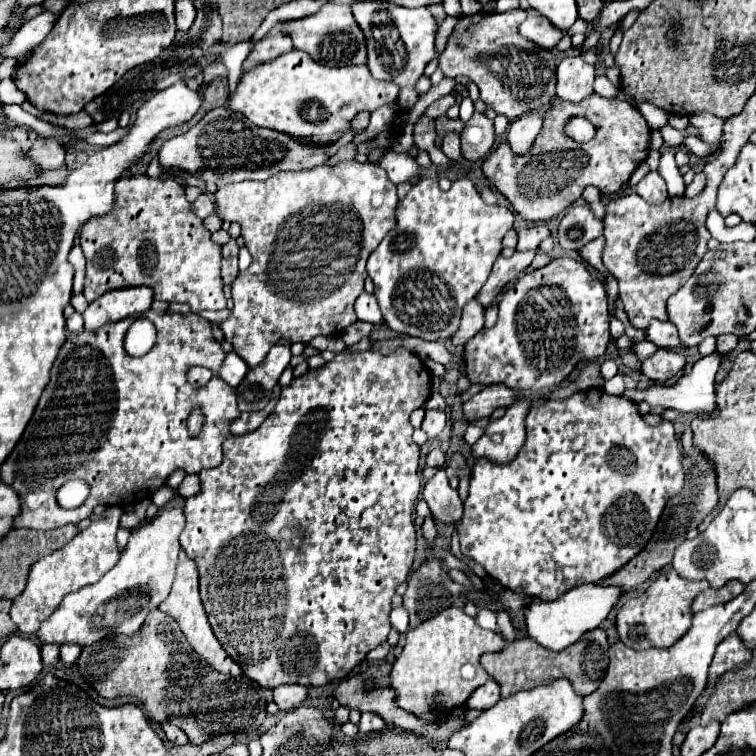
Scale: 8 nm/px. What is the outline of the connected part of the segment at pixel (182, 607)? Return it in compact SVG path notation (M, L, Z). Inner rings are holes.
M181 550L179 552L179 562L177 562L177 578L175 578L175 584L171 588L171 594L165 602L159 604L159 610L169 614L181 628L181 632L185 634L189 646L211 666L215 668L217 672L223 672L223 674L229 674L229 676L239 676L243 674L243 670L227 656L227 652L221 648L219 640L215 638L209 622L207 622L207 616L205 616L205 610L203 610L203 604L201 604L201 598L199 598L199 580L197 580L197 566L193 564L193 560L189 560L185 556L185 552Z

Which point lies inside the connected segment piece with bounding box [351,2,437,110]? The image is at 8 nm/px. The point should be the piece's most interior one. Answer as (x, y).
(400, 42)

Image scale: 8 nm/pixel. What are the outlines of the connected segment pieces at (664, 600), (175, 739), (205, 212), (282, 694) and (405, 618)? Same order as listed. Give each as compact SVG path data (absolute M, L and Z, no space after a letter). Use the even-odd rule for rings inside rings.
M667 570L661 576L657 576L649 590L637 598L631 598L625 606L617 612L617 630L621 636L621 642L633 650L647 650L647 648L669 648L677 640L685 636L685 632L691 626L693 600L709 590L709 584L705 580L693 582L677 576L677 572Z
M165 722L165 724L161 724L161 728L163 728L163 732L165 732L165 736L167 736L167 740L169 740L169 742L179 744L179 746L189 742L189 740L187 740L187 734L185 734L183 730L179 730L177 726L173 726L173 724Z
M201 194L201 196L193 202L193 212L195 212L201 220L205 220L209 214L215 212L215 206L213 206L213 202L211 202L211 198L209 198L207 194Z
M287 684L287 686L277 686L273 690L273 694L275 694L275 704L279 706L279 710L287 712L291 708L297 708L305 700L307 688L305 686L291 686L291 684Z
M403 606L391 610L391 624L393 624L393 628L397 628L399 634L407 632L407 626L409 626L409 614L407 614L407 610L405 610Z

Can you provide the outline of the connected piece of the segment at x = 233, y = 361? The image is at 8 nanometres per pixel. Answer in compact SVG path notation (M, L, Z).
M229 352L227 358L223 360L221 368L217 370L217 376L219 376L225 384L229 384L231 388L237 388L239 382L245 378L247 370L249 370L249 366L245 364L245 360L241 360L235 352Z

